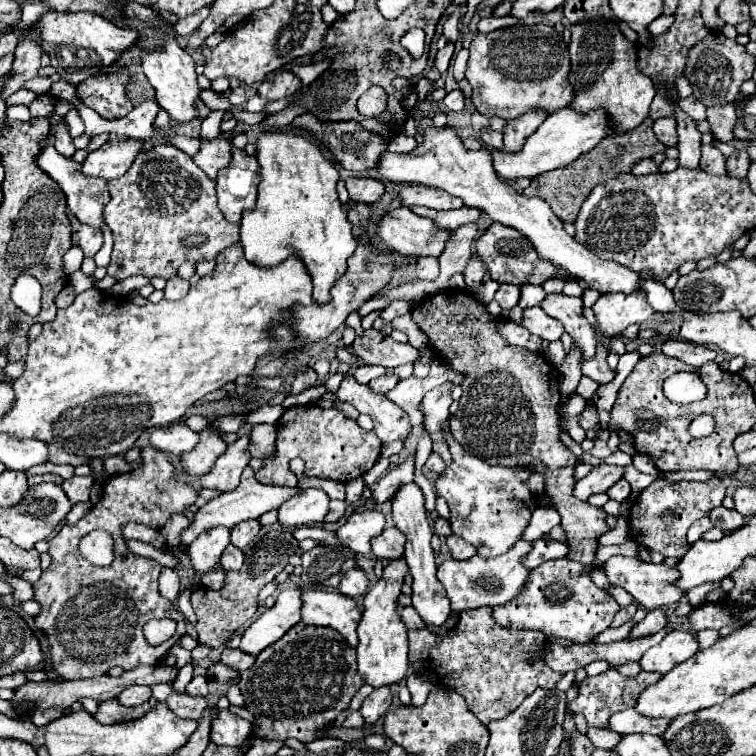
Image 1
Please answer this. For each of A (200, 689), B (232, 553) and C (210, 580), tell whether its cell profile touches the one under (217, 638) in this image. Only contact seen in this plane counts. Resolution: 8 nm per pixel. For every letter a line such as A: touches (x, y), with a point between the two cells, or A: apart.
A: apart
B: touches (241, 567)
C: touches (215, 589)

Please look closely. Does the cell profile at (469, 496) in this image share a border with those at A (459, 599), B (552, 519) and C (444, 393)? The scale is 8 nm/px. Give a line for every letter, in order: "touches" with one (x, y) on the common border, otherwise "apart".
A: touches (500, 554)
B: touches (529, 521)
C: touches (441, 430)

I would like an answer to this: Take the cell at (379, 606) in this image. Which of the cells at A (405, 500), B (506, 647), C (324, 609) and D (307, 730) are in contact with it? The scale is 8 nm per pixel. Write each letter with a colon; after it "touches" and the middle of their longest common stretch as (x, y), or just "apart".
A: touches (406, 563)
B: touches (407, 646)
C: touches (356, 629)
D: touches (357, 666)

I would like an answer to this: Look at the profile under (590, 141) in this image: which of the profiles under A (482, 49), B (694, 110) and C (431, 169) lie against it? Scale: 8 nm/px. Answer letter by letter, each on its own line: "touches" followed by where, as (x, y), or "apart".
A: touches (559, 109)
B: apart
C: touches (495, 169)

